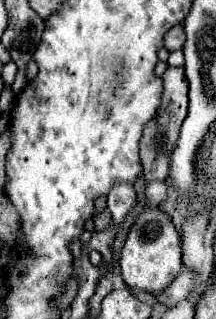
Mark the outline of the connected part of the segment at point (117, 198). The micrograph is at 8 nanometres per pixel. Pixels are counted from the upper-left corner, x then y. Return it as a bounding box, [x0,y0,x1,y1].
[108,183,136,225]

